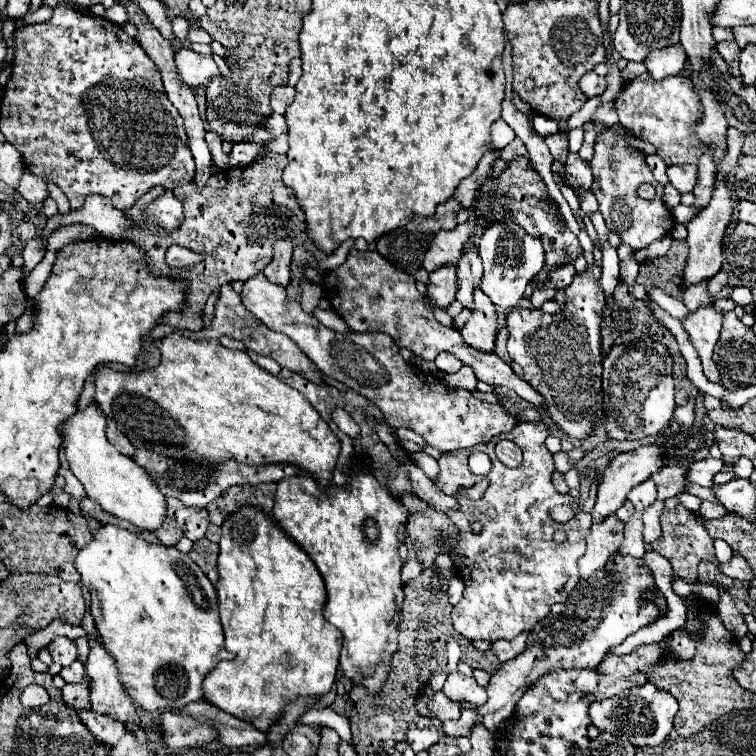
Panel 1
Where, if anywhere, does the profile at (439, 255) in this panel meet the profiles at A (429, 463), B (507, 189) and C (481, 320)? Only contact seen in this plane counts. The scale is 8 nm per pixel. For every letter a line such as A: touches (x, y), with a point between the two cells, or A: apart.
A: apart
B: touches (474, 225)
C: apart

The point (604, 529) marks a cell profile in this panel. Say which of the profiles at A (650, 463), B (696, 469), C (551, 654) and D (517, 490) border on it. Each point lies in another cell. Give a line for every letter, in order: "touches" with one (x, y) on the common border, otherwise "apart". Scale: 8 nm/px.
A: touches (604, 519)
B: apart
C: touches (599, 570)
D: touches (583, 553)

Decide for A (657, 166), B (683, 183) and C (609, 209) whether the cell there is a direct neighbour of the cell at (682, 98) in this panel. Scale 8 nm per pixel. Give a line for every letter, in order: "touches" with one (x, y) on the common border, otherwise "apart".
A: touches (662, 159)
B: touches (683, 163)
C: touches (623, 127)

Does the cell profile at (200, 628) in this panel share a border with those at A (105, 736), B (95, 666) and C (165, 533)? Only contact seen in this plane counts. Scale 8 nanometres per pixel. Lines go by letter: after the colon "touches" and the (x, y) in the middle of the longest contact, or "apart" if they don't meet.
A: apart
B: touches (117, 669)
C: touches (167, 545)

